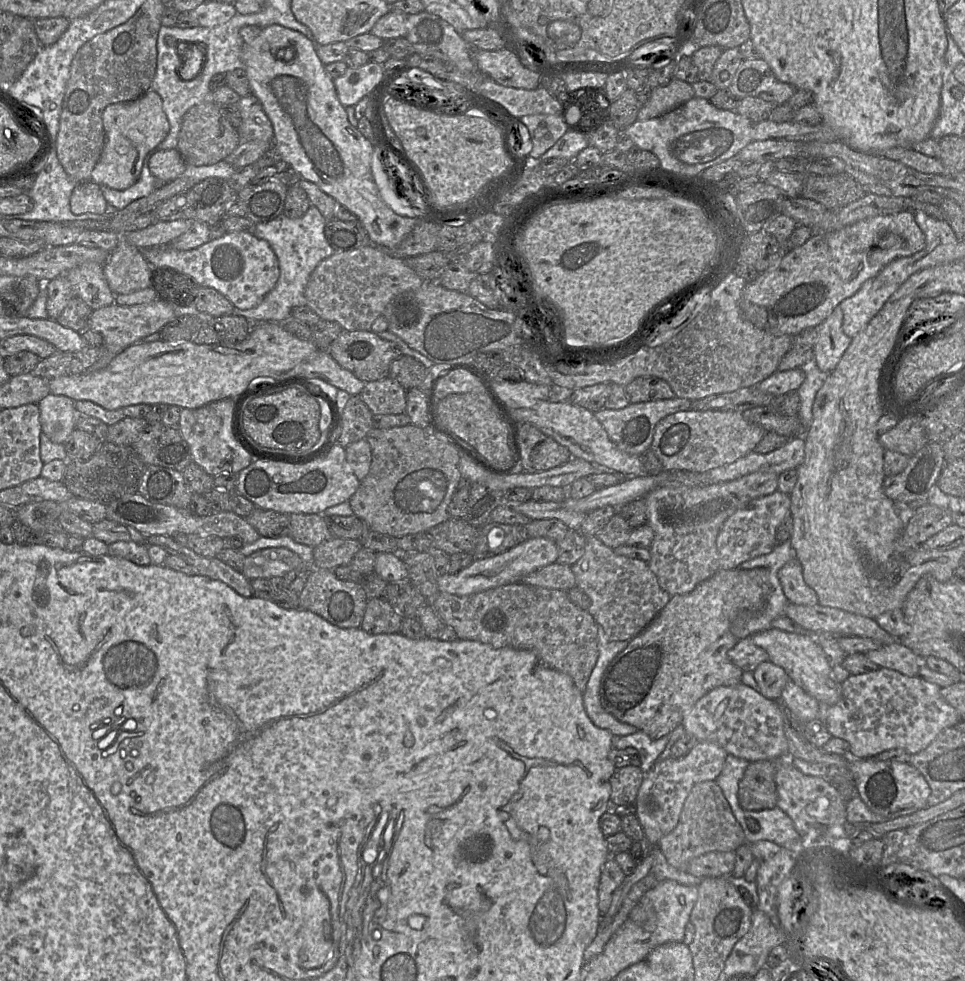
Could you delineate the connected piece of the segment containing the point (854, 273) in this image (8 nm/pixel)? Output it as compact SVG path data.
M910 211L875 216L838 231L813 235L746 284L739 299L741 314L757 328L773 335L794 336L821 324L835 307L890 262L912 256L925 245L925 235Z

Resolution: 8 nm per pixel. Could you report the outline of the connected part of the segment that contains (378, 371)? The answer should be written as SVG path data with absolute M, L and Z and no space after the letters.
M342 330L328 352L364 382L388 377L391 363L402 355L395 343L371 330Z

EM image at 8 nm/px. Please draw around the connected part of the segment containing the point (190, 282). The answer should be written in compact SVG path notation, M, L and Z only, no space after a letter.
M153 267L151 286L158 299L165 298L177 306L194 306L199 285L189 275L169 267Z

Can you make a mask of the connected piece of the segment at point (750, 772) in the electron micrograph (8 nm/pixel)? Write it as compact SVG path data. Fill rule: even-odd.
M774 761L749 763L738 788L738 801L743 810L760 811L776 807L778 795L775 773Z

